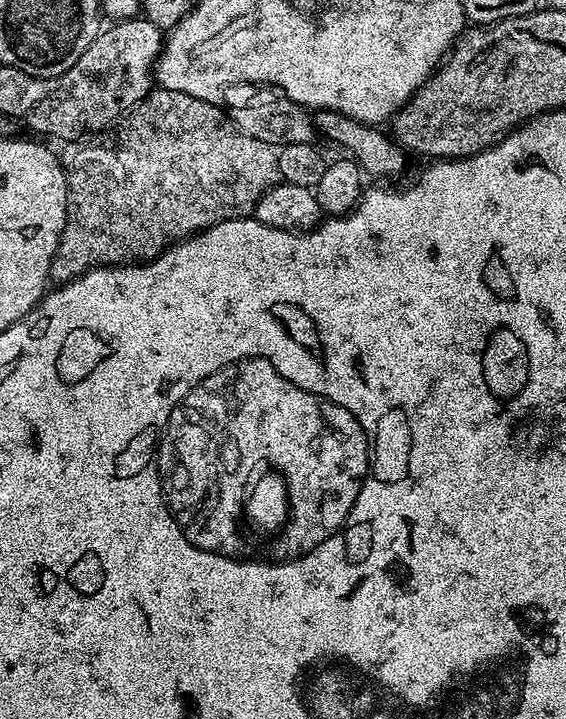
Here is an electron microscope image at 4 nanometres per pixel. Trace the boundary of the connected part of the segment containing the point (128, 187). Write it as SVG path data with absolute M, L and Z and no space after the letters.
M157 87L149 92L145 100L127 113L107 134L101 135L99 138L89 139L87 142L70 140L61 148L64 149L59 149L58 155L60 165L63 166L66 174L68 213L66 214L66 227L62 230L58 250L52 259L51 279L56 282L76 280L79 276L87 274L91 268L152 260L155 256L162 255L173 244L187 240L189 236L202 232L205 228L214 226L218 222L247 217L255 209L261 194L270 190L275 184L281 183L282 180L279 172L279 151L273 145L243 132L219 103L202 102L202 98L194 98L185 92L166 90L162 87Z

